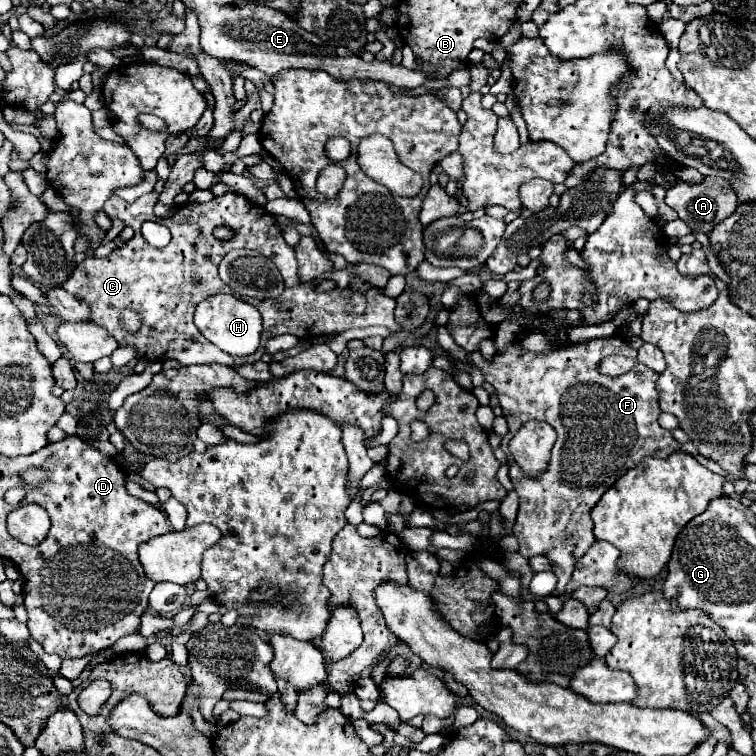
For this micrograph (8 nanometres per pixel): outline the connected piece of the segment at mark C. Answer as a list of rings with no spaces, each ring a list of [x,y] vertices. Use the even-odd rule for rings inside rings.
[[[224,194],[224,196],[216,196],[214,200],[206,202],[206,204],[184,204],[184,206],[176,206],[176,214],[168,220],[160,220],[164,226],[168,226],[168,230],[172,232],[172,240],[166,248],[154,248],[150,246],[140,232],[140,238],[132,238],[126,246],[114,250],[110,256],[106,258],[92,258],[88,256],[84,262],[80,262],[72,274],[72,278],[64,284],[64,288],[68,292],[72,292],[78,298],[84,298],[84,302],[90,304],[92,310],[92,322],[98,326],[104,326],[116,340],[120,346],[128,346],[132,344],[138,350],[138,358],[140,360],[178,360],[184,366],[190,364],[208,364],[208,362],[220,362],[226,366],[234,366],[234,364],[248,364],[256,360],[256,354],[246,356],[246,358],[234,358],[230,354],[224,354],[222,350],[218,350],[216,346],[212,346],[212,342],[208,342],[200,330],[196,328],[192,316],[196,306],[206,300],[212,294],[234,294],[230,286],[224,286],[224,282],[220,282],[218,278],[218,264],[222,262],[222,258],[234,250],[234,248],[252,248],[262,252],[264,256],[268,256],[270,260],[274,260],[276,268],[280,268],[282,276],[284,276],[284,286],[286,288],[294,288],[294,286],[302,286],[300,276],[298,276],[298,266],[296,266],[296,256],[294,256],[294,248],[288,246],[282,238],[282,230],[280,226],[276,226],[276,220],[272,214],[268,214],[262,206],[248,202],[244,196],[240,194]],[[218,224],[228,224],[230,228],[234,228],[236,236],[228,242],[220,242],[214,238],[212,230]],[[192,278],[200,278],[200,284],[194,284]],[[122,308],[134,308],[140,312],[142,316],[142,328],[138,334],[130,334],[126,332],[120,322],[120,310]]]

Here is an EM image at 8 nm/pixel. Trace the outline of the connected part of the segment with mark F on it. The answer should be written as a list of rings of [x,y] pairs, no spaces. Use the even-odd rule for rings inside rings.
[[[620,338],[572,344],[550,354],[520,354],[518,344],[510,344],[506,352],[494,356],[492,362],[486,362],[480,352],[468,354],[468,362],[474,364],[484,374],[486,382],[494,386],[510,428],[502,438],[500,448],[508,458],[510,480],[520,496],[518,518],[512,526],[520,544],[518,552],[523,557],[540,554],[552,560],[552,572],[558,576],[556,590],[552,592],[554,596],[564,594],[576,560],[596,540],[592,534],[594,524],[590,510],[602,494],[624,472],[640,464],[642,458],[666,458],[680,448],[672,434],[658,424],[658,374],[638,362],[622,376],[604,376],[600,374],[598,364],[612,354],[636,358],[636,350]],[[528,420],[544,420],[558,432],[558,440],[552,448],[552,466],[548,466],[540,478],[524,476],[508,450],[508,442]]]

